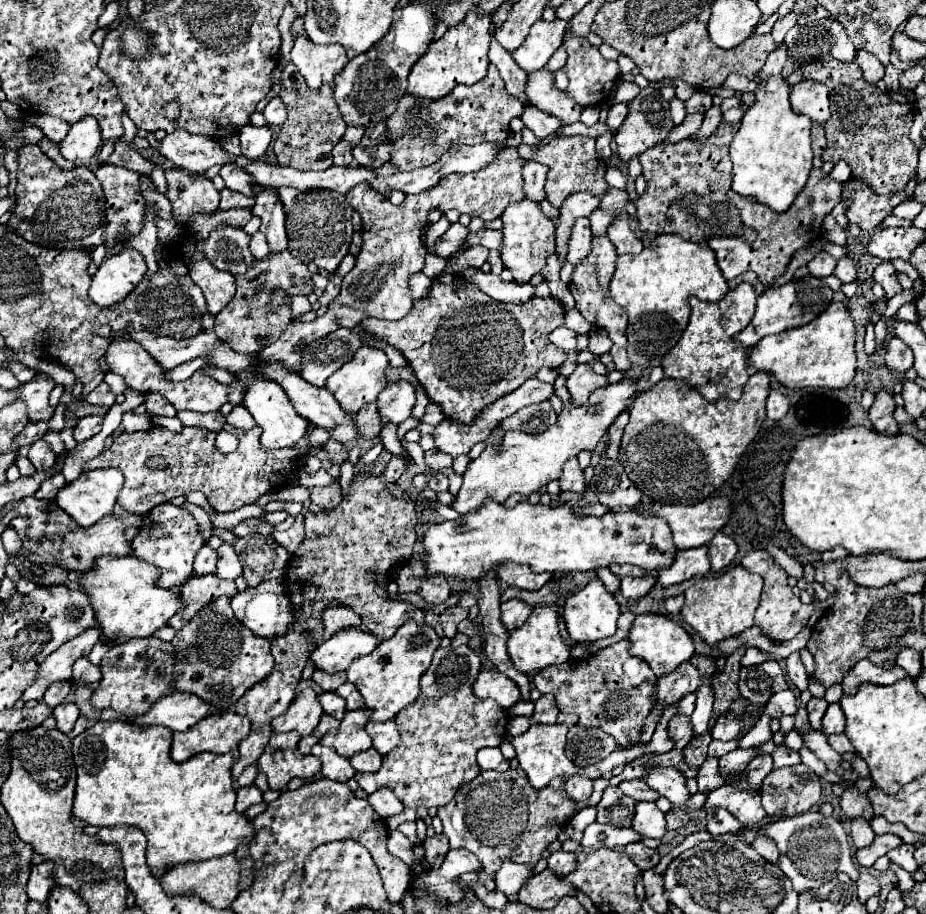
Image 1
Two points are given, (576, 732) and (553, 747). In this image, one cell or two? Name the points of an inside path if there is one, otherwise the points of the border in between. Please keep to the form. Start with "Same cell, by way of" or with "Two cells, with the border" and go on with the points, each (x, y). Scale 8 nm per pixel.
Two cells, with the border (568, 727), (564, 753), (567, 755), (567, 758), (570, 758), (575, 763), (575, 766), (592, 766), (597, 762), (603, 761), (603, 758), (608, 756)

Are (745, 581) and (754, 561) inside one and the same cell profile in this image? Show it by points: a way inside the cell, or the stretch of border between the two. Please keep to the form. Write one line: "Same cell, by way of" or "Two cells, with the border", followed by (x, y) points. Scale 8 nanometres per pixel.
Two cells, with the border (740, 565), (744, 566), (749, 572), (759, 574), (764, 580), (760, 604), (754, 615), (754, 625)

